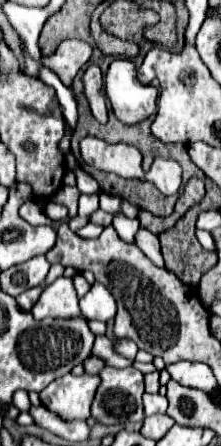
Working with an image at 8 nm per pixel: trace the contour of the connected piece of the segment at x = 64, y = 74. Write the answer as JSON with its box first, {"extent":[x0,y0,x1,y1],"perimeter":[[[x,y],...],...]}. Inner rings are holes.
{"extent":[19,38,93,86],"perimeter":[[[19,38],[19,42],[21,42],[23,54],[25,54],[25,68],[23,68],[23,72],[27,76],[39,78],[39,70],[41,68],[49,68],[51,72],[55,72],[61,78],[61,82],[65,86],[73,84],[73,78],[89,62],[91,52],[93,52],[87,42],[81,42],[81,40],[63,40],[59,44],[59,48],[51,56],[41,56],[39,60],[33,60],[29,56],[27,48],[25,48],[25,42],[21,38]]]}

